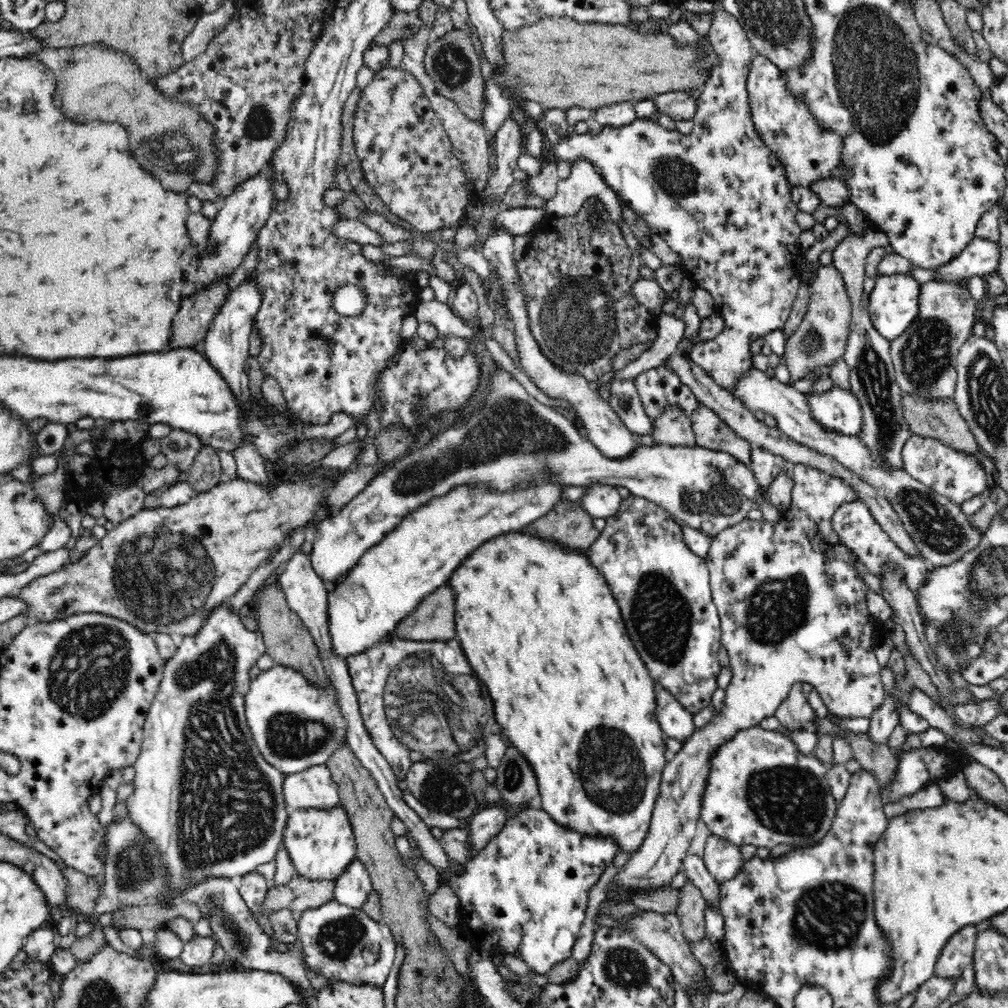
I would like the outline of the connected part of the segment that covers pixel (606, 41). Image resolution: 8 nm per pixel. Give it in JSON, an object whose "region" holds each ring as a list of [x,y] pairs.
{"region":[[[542,16],[532,24],[520,26],[516,30],[502,32],[502,66],[492,72],[492,82],[502,90],[504,98],[518,98],[522,102],[536,102],[546,110],[582,108],[600,110],[610,104],[620,102],[644,102],[646,98],[662,92],[700,90],[708,78],[698,68],[696,48],[676,48],[670,34],[640,34],[636,26],[624,24],[592,24],[578,22],[568,16]]]}

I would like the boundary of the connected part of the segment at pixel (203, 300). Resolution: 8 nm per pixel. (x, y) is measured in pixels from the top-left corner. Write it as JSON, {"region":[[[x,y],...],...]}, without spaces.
{"region":[[[224,278],[208,290],[202,290],[200,294],[194,294],[190,300],[182,302],[170,326],[168,346],[172,350],[196,348],[196,344],[206,340],[214,318],[228,300],[228,280],[230,278]]]}

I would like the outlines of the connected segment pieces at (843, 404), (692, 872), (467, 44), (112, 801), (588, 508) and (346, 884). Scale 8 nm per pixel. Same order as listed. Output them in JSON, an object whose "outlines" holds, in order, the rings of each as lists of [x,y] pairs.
{"outlines":[[[[832,388],[826,394],[808,392],[806,404],[812,420],[828,434],[856,436],[856,432],[860,432],[862,412],[852,392],[842,388]]],[[[690,854],[690,856],[684,856],[682,870],[692,880],[692,884],[702,890],[708,906],[714,906],[718,910],[718,900],[720,900],[718,894],[720,894],[720,888],[718,888],[718,880],[706,868],[706,862],[700,856]]],[[[452,30],[444,34],[442,38],[436,38],[426,48],[424,58],[426,72],[432,76],[438,94],[452,100],[462,112],[470,118],[484,116],[484,94],[486,94],[486,80],[482,78],[482,64],[478,60],[478,52],[474,48],[474,42],[470,40],[470,34],[464,30]]],[[[112,770],[108,774],[108,778],[104,780],[104,784],[100,786],[100,790],[98,790],[98,796],[102,798],[102,810],[96,814],[96,818],[98,818],[98,824],[102,826],[102,832],[104,832],[104,842],[98,848],[98,856],[102,860],[102,866],[104,866],[106,856],[108,856],[108,850],[106,850],[106,828],[108,828],[108,824],[114,818],[114,806],[118,802],[116,800],[116,792],[118,792],[118,788],[122,784],[122,774],[124,774],[124,770]]],[[[590,486],[586,496],[580,500],[584,506],[584,512],[588,512],[594,518],[608,520],[620,512],[620,506],[624,502],[624,496],[618,494],[614,486]]],[[[356,858],[348,870],[336,880],[336,888],[334,888],[334,900],[350,906],[350,908],[356,908],[356,910],[362,910],[364,902],[368,900],[374,884],[372,884],[372,876],[368,872],[368,868]]]]}

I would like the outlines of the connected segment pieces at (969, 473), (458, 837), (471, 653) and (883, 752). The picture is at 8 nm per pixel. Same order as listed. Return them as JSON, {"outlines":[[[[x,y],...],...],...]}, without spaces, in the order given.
{"outlines":[[[[912,436],[906,446],[904,446],[904,466],[910,478],[916,482],[928,486],[930,490],[938,492],[952,504],[964,504],[968,500],[974,500],[974,496],[990,490],[992,484],[992,474],[986,472],[974,458],[964,456],[962,452],[956,452],[948,446],[944,446],[942,440],[938,438],[924,438],[924,436]]],[[[452,828],[452,830],[446,830],[444,836],[440,838],[444,854],[448,858],[448,866],[456,876],[466,872],[466,864],[474,860],[478,854],[472,848],[470,836],[472,836],[470,828]]],[[[510,532],[496,536],[484,542],[478,550],[474,550],[450,576],[448,580],[454,592],[454,620],[456,620],[456,634],[462,644],[462,652],[466,654],[470,666],[474,666],[474,674],[482,680],[488,688],[490,698],[494,702],[496,720],[500,734],[508,744],[514,744],[526,760],[532,764],[538,784],[540,784],[540,800],[536,802],[542,806],[556,822],[578,830],[582,834],[600,834],[600,836],[614,836],[618,840],[620,852],[634,854],[638,846],[644,842],[646,834],[650,832],[650,822],[654,816],[656,800],[660,796],[662,786],[662,772],[666,764],[666,734],[656,718],[656,680],[652,678],[648,666],[642,662],[640,652],[636,652],[634,642],[630,638],[628,626],[622,618],[622,608],[618,600],[612,596],[608,580],[600,574],[598,566],[588,560],[588,552],[578,552],[562,546],[560,542],[544,540],[540,536],[532,536],[528,532]]],[[[828,710],[828,714],[830,716],[822,716],[822,718],[814,714],[812,724],[808,722],[810,730],[814,734],[824,734],[824,736],[832,736],[834,740],[840,738],[840,740],[848,742],[848,746],[852,748],[854,760],[858,760],[864,770],[872,770],[876,774],[880,786],[890,782],[892,774],[894,774],[894,768],[898,764],[898,752],[894,752],[888,744],[880,744],[880,742],[872,740],[872,736],[868,732],[866,734],[856,734],[852,730],[838,728],[834,724],[834,718],[840,718],[840,716],[832,714],[830,710]]]]}

